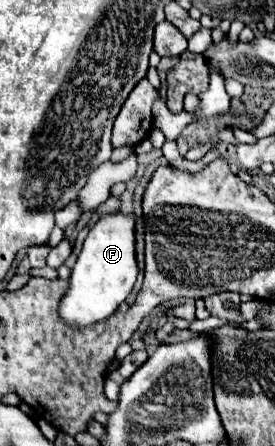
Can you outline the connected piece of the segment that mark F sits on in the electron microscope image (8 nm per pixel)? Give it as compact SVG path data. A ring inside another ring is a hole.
M112 212L102 216L88 232L84 246L72 268L70 288L60 302L60 316L64 322L76 326L88 326L108 318L132 292L138 276L136 264L136 238L134 238L134 214Z

